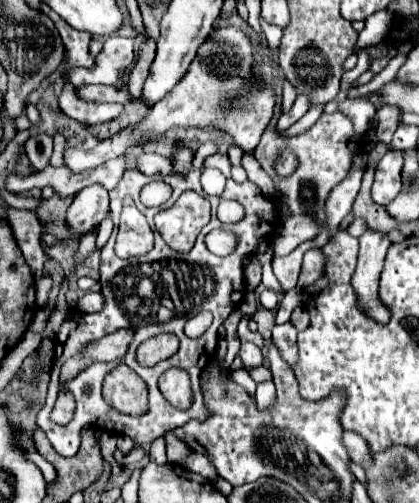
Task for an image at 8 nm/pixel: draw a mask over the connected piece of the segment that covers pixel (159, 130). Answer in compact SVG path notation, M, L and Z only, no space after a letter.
M222 27L210 33L210 39L198 49L198 55L194 63L190 65L190 71L184 75L184 79L166 95L166 99L158 101L148 115L136 123L128 125L126 129L120 129L112 137L100 141L94 149L82 151L66 147L64 161L66 167L72 171L84 171L98 167L106 163L108 159L124 155L130 147L146 145L152 139L162 137L172 127L206 127L214 125L224 131L228 131L236 145L242 147L246 153L254 151L254 147L260 141L260 135L266 129L266 123L272 117L274 109L274 89L270 85L258 85L254 83L250 75L252 67L252 49L250 39L236 27Z

